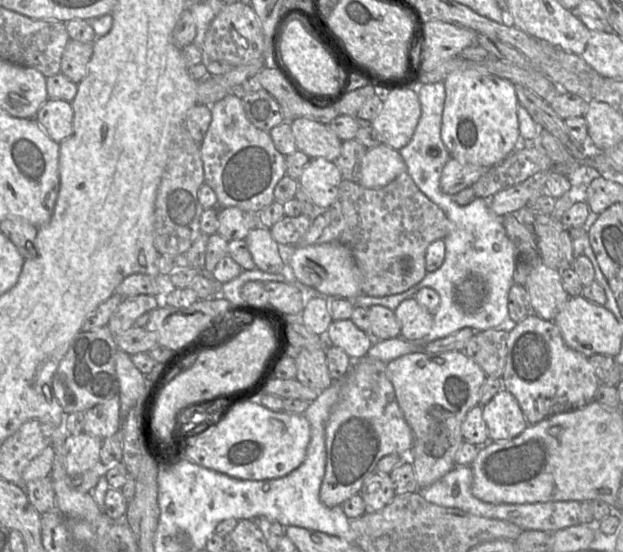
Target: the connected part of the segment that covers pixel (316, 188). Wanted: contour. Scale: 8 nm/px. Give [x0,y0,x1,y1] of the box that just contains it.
[298,158,342,210]

